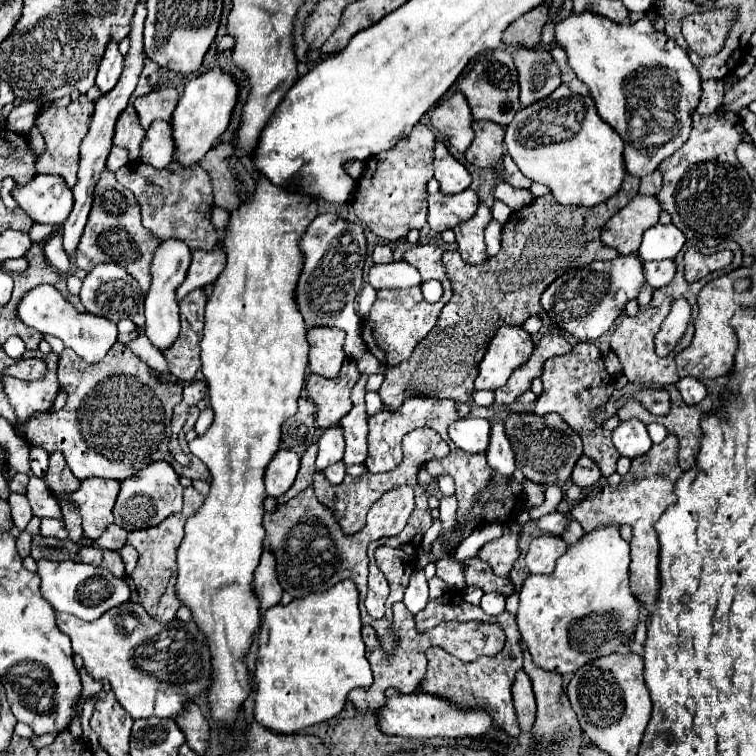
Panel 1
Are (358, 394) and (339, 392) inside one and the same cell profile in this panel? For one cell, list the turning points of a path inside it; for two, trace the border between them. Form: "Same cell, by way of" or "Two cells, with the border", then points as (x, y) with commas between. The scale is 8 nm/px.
Two cells, with the border (339, 425), (341, 419), (348, 415), (349, 411), (353, 408), (351, 391), (359, 380), (360, 374)

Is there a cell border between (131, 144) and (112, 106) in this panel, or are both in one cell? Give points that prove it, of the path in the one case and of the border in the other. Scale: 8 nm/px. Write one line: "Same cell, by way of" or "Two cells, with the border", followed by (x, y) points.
Two cells, with the border (113, 146), (113, 137), (115, 134), (117, 119), (119, 118), (119, 115), (121, 115), (121, 113), (125, 111), (130, 100)

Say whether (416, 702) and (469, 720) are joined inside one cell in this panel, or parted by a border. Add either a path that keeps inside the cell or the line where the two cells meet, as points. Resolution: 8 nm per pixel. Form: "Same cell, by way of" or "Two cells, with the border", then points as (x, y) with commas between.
Same cell, by way of (442, 709)

